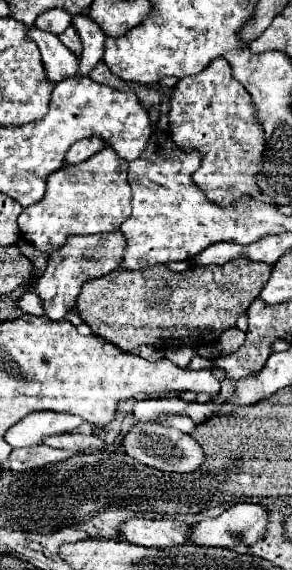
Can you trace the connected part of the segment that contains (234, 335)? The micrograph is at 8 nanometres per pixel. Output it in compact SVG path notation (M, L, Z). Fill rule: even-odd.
M236 327L224 331L222 337L220 337L220 353L226 355L226 353L236 351L236 349L244 343L244 339L246 339L246 333L242 333L242 331L236 329Z

